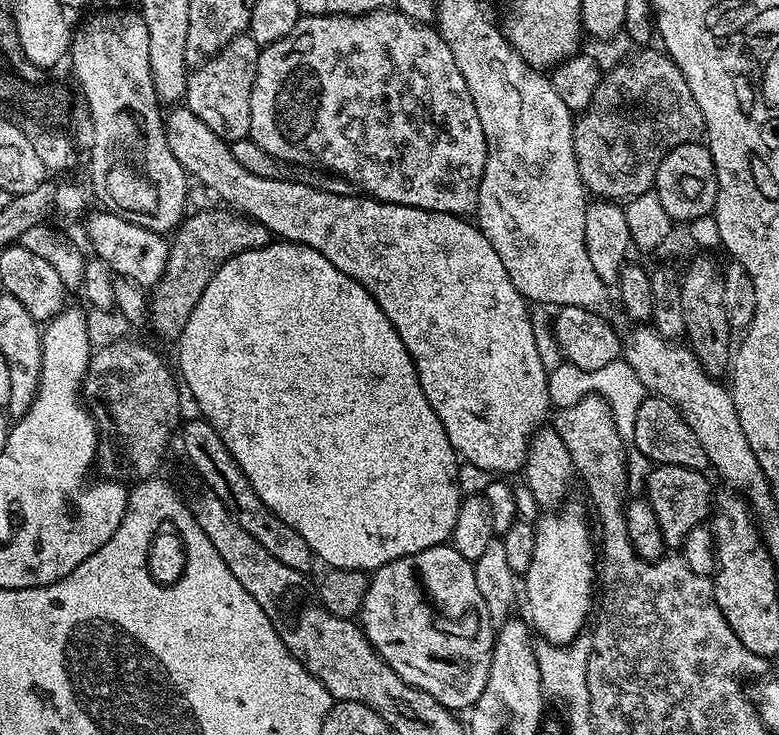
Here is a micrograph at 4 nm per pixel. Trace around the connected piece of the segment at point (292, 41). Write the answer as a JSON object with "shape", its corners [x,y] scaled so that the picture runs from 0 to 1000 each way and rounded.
{"shape":[[[494,14],[490,16],[466,16],[463,22],[397,22],[386,20],[385,29],[367,46],[367,52],[357,52],[357,57],[340,60],[335,64],[331,79],[331,95],[326,106],[326,122],[321,128],[321,177],[318,184],[327,196],[336,199],[341,210],[352,210],[366,223],[389,223],[393,229],[408,229],[413,234],[424,234],[427,239],[438,239],[452,249],[453,257],[461,259],[469,267],[476,267],[479,272],[489,272],[492,278],[515,278],[516,280],[531,280],[553,288],[571,288],[579,294],[601,297],[607,293],[614,280],[614,259],[619,248],[619,237],[624,226],[624,188],[619,182],[619,166],[614,166],[614,150],[608,150],[608,133],[603,133],[603,122],[598,122],[598,106],[593,106],[593,95],[588,95],[588,84],[583,84],[583,73],[578,73],[578,63],[551,31],[526,24],[520,16]]]}

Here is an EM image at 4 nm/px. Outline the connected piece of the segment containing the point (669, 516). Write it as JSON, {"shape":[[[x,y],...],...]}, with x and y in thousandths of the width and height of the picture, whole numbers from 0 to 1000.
{"shape":[[[843,631],[831,644],[829,678],[840,694],[840,705],[845,705],[845,716],[850,716],[850,732],[854,747],[877,747],[881,727],[891,721],[891,716],[905,712],[917,691],[917,668],[914,659],[904,649],[902,641],[881,634],[860,634]]]}

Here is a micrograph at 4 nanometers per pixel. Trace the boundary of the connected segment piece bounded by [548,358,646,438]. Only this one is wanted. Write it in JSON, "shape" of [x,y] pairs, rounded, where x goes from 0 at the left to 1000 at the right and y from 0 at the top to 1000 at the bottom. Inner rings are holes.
{"shape":[[[798,487],[783,493],[783,498],[773,498],[773,503],[742,503],[742,498],[719,493],[703,509],[703,547],[709,552],[736,550],[754,539],[770,539],[786,554],[788,574],[797,593],[810,596],[814,590],[814,569],[819,569],[819,552],[827,546],[829,531],[824,520],[819,520],[819,509],[809,503],[806,494]]]}

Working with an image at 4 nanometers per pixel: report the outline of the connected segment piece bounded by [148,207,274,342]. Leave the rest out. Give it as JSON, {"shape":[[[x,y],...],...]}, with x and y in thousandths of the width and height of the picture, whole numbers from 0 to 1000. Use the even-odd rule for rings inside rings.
{"shape":[[[267,283],[263,288],[249,290],[248,294],[237,293],[231,301],[230,310],[220,322],[213,367],[204,384],[200,385],[200,390],[194,393],[195,410],[190,414],[190,435],[195,439],[196,449],[211,463],[230,464],[239,438],[244,438],[244,427],[249,427],[249,416],[254,416],[254,405],[259,405],[259,395],[264,395],[264,389],[270,389],[270,378],[275,378],[277,369],[291,354],[316,340],[331,340],[350,331],[349,316],[341,313],[341,307],[336,307],[336,302],[322,299],[321,295],[303,286],[282,283]]]}

